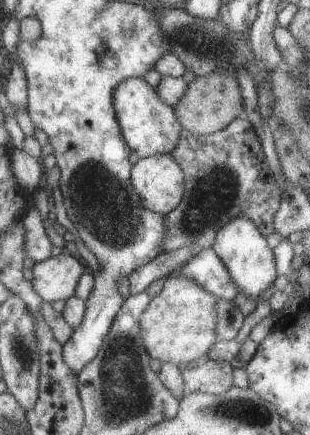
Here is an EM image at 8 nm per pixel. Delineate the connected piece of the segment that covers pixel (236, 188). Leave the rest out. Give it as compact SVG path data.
M245 116L235 118L226 128L212 134L198 136L182 129L171 154L183 172L184 190L177 207L163 216L166 231L162 244L163 252L185 246L193 246L196 251L209 248L215 232L235 216L249 218L254 226L260 229L261 235L266 236L274 231L273 214L279 207L282 195L277 182L271 177L257 134Z

